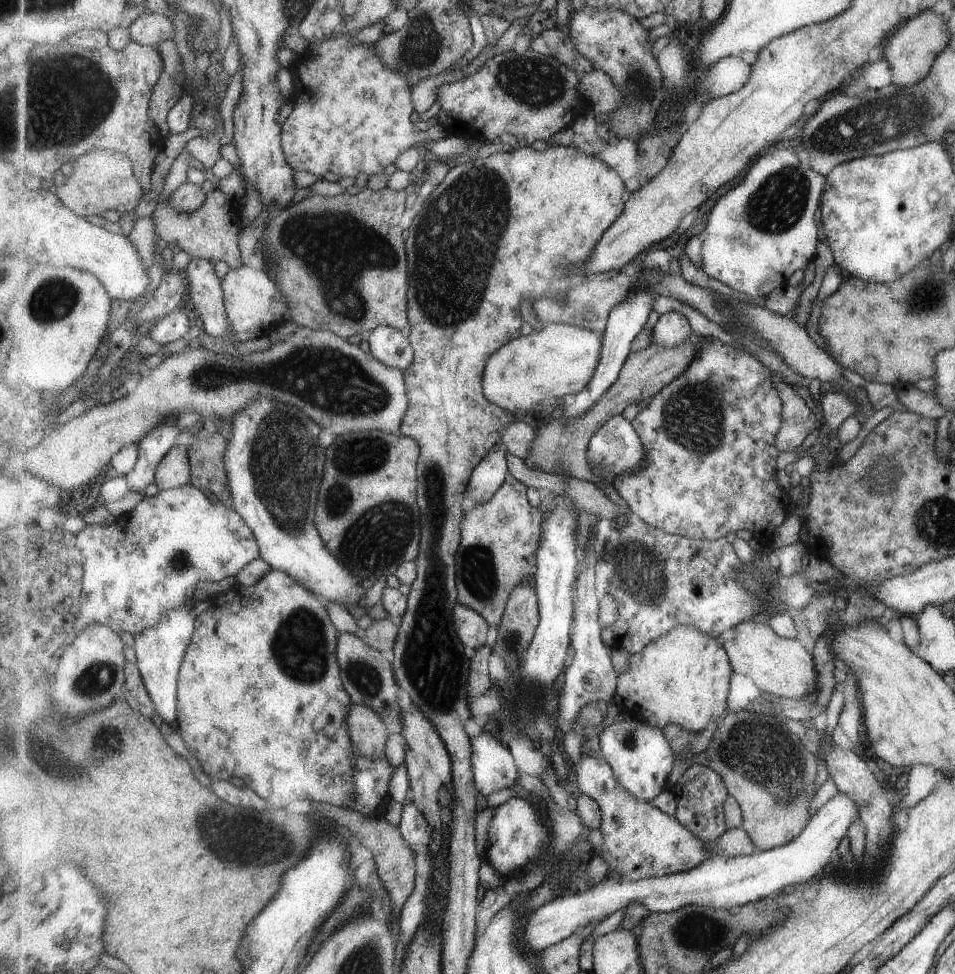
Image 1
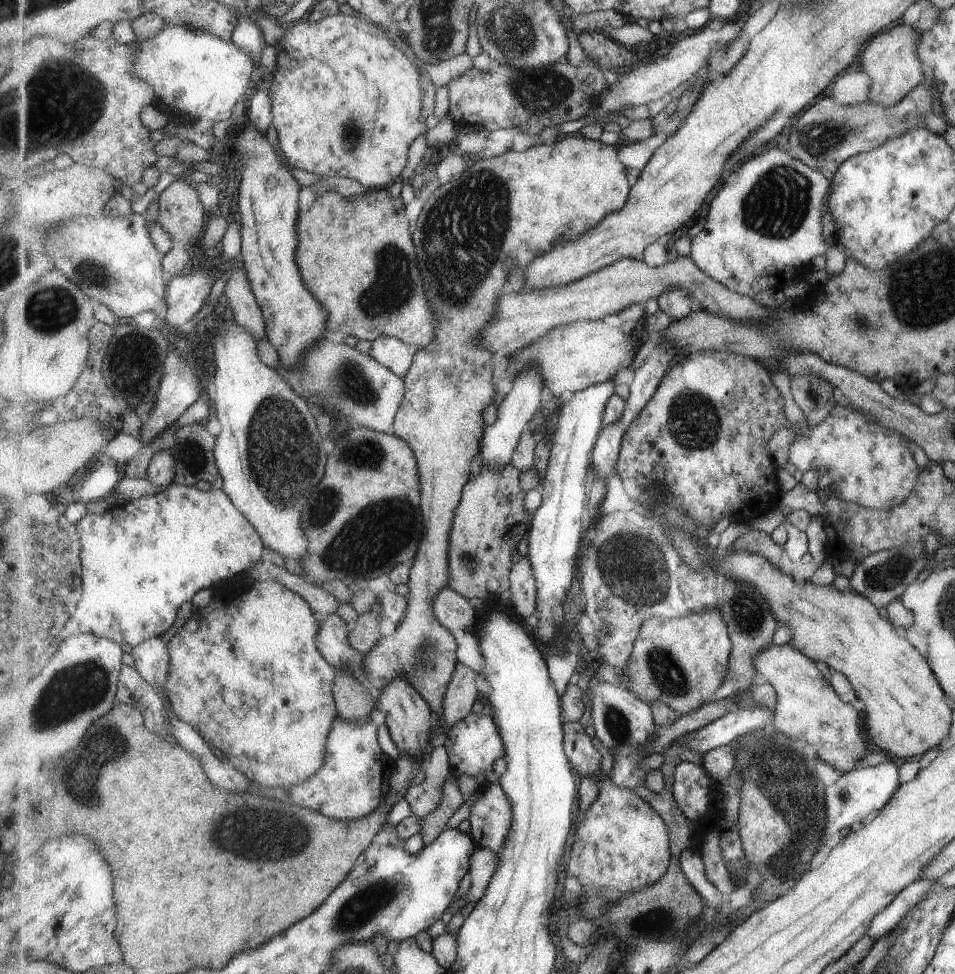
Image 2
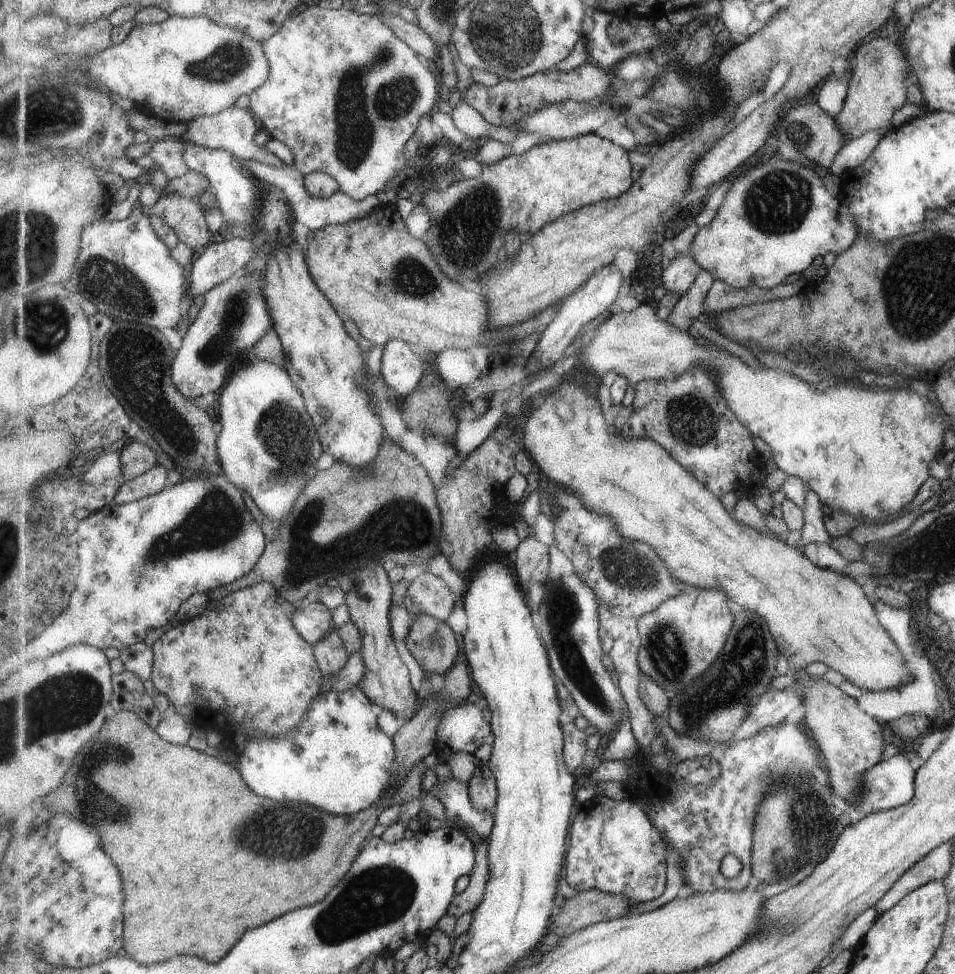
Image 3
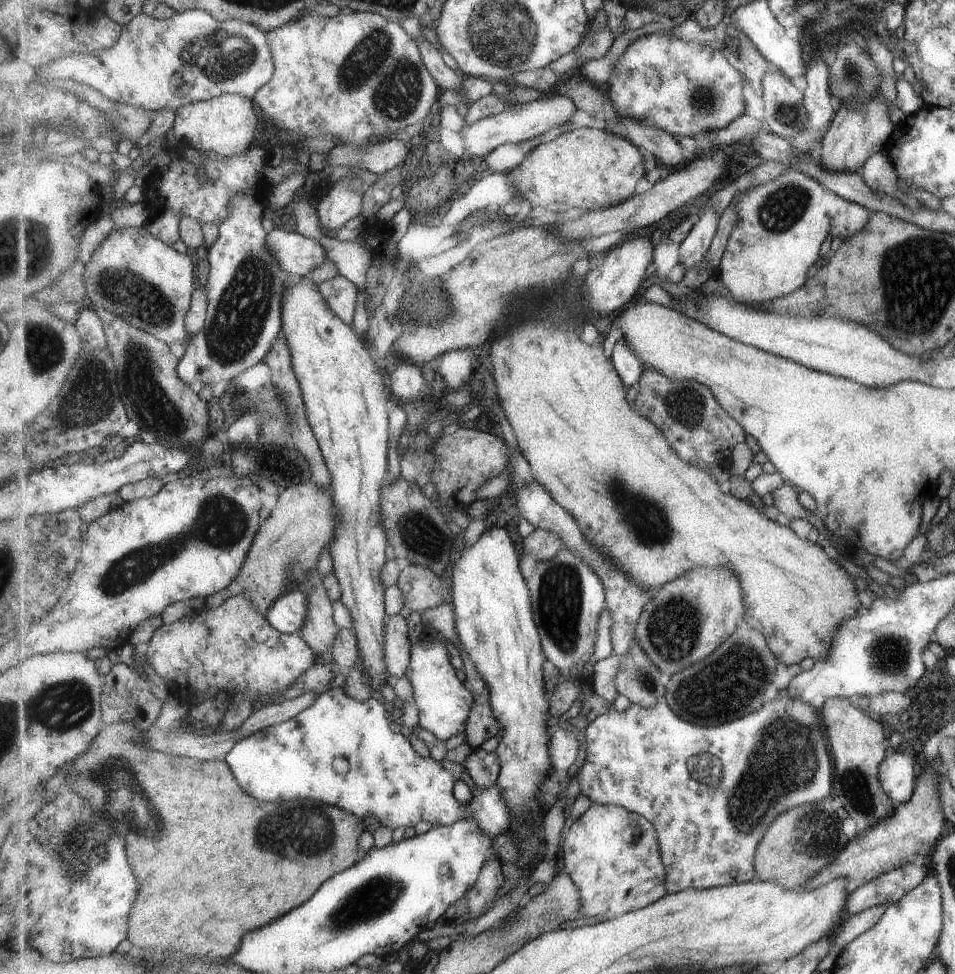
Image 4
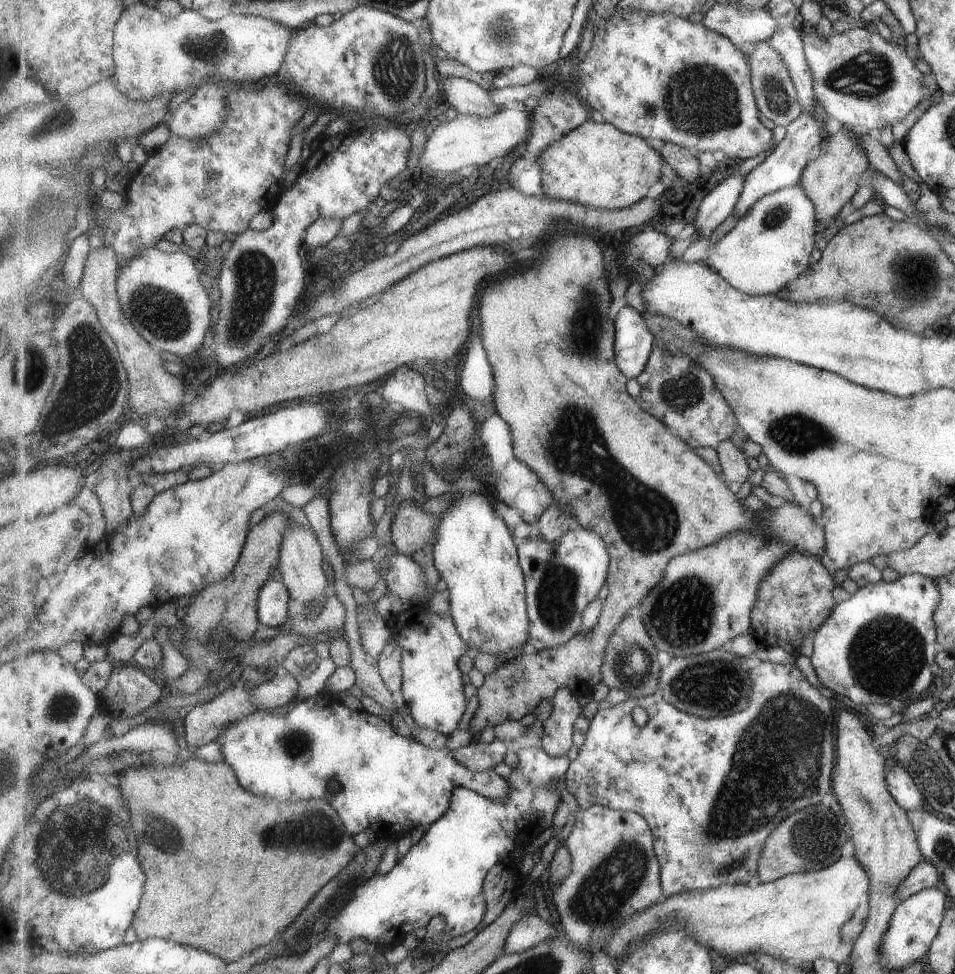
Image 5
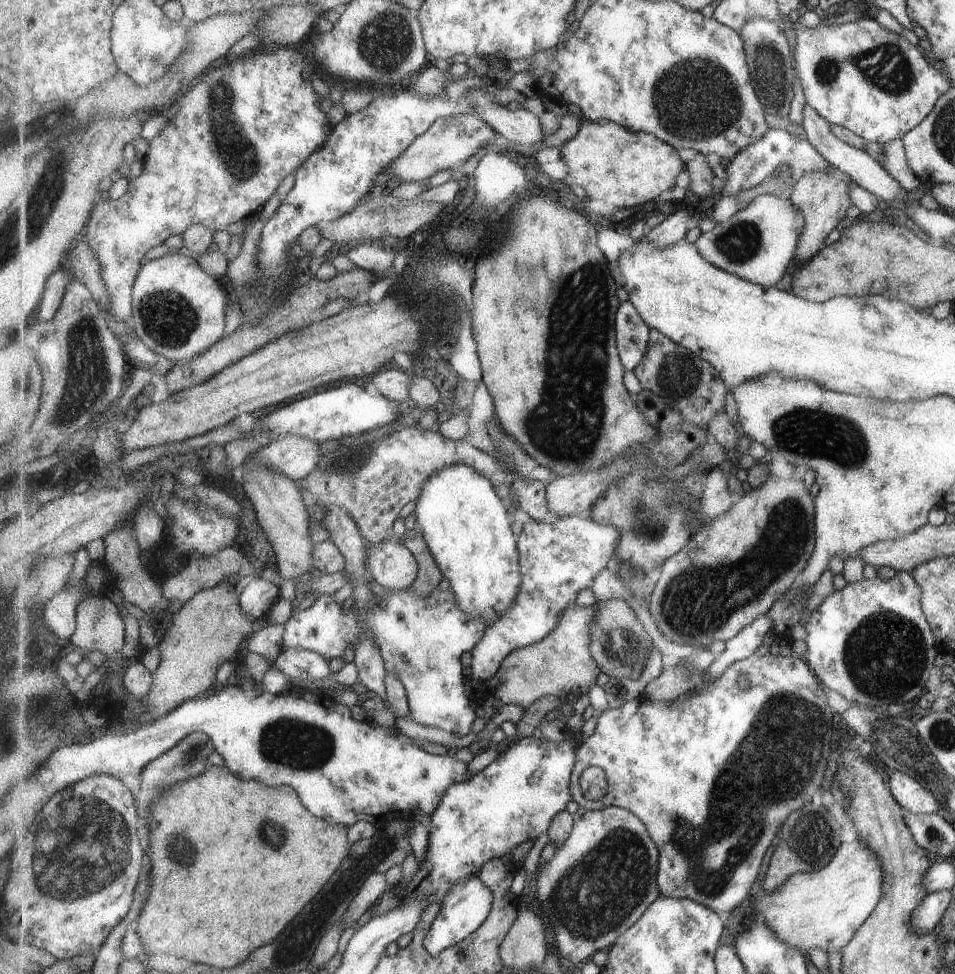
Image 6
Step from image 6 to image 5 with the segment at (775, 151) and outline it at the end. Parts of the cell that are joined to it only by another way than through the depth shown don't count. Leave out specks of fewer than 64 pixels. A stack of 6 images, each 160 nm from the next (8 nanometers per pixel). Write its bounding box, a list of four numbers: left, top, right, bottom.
[695,172,746,239]

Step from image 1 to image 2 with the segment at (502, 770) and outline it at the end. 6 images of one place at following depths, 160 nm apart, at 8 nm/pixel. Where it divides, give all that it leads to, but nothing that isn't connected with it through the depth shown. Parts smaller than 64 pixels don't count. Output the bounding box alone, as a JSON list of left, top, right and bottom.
[447,713,506,777]

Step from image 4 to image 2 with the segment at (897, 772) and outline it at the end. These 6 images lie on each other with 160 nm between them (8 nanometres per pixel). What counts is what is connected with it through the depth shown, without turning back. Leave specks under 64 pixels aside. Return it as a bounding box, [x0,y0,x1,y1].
[820,761,897,847]

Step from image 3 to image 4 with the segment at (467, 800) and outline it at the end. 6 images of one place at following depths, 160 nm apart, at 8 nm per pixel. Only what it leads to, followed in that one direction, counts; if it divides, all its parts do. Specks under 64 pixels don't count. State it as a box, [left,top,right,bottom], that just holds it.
[226,687,513,836]

